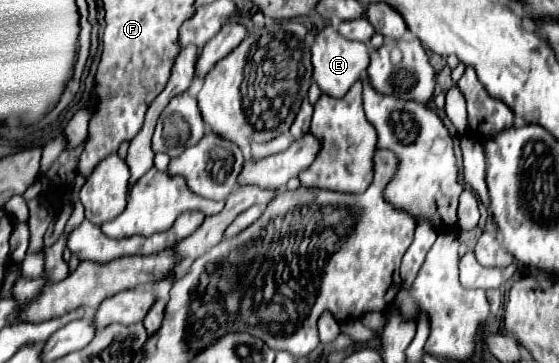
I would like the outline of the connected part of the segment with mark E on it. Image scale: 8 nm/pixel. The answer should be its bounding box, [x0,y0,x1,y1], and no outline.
[311,26,369,98]

